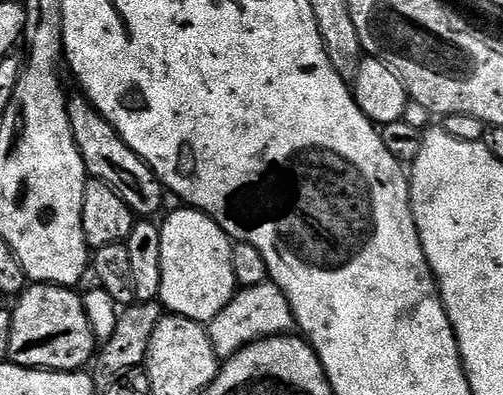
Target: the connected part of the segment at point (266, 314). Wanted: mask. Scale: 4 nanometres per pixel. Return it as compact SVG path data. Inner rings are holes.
M272 282L241 288L234 295L233 301L207 325L211 346L218 358L231 357L255 340L266 340L268 336L284 336L292 333L294 328L291 306L284 294L277 289L277 285Z

